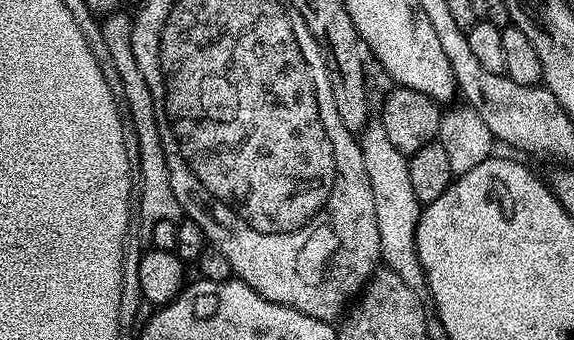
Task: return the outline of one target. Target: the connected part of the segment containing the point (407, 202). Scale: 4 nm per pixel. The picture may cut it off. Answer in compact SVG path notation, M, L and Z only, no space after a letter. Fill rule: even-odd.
M372 116L358 139L365 160L365 172L369 176L369 188L373 188L373 212L377 212L377 236L381 236L382 265L397 272L409 288L422 291L425 286L423 269L417 256L415 237L421 213L421 204L413 192L413 183L409 180L408 155L397 152L389 136L385 133L382 121Z

